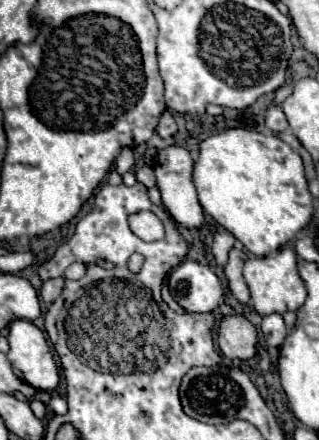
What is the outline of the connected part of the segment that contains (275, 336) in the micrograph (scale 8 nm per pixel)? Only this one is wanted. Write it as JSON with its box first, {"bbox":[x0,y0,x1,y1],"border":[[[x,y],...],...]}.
{"bbox":[260,314,288,348],"border":[[[280,314],[264,316],[260,328],[262,328],[262,334],[264,334],[266,344],[268,344],[268,346],[274,346],[274,348],[282,346],[282,342],[284,342],[286,336],[288,336],[288,328],[286,328],[286,324],[284,324],[284,320],[282,320]]]}

